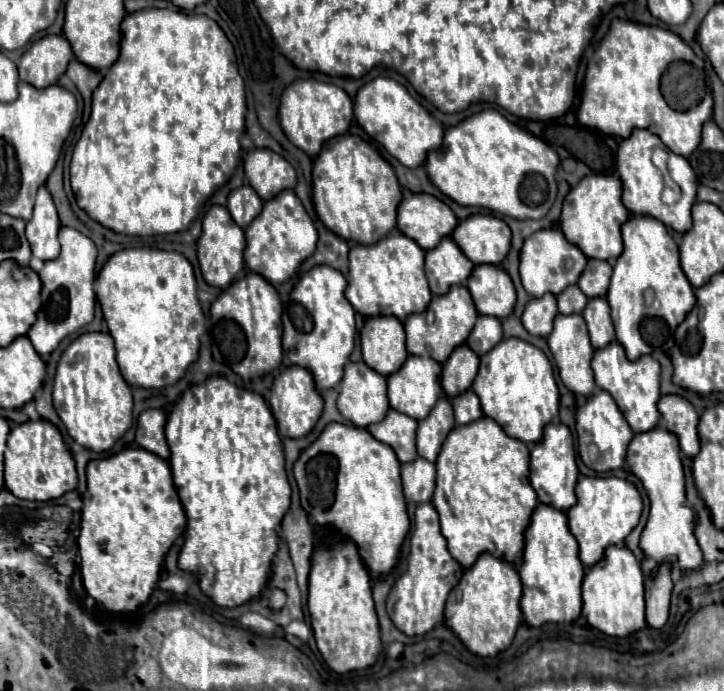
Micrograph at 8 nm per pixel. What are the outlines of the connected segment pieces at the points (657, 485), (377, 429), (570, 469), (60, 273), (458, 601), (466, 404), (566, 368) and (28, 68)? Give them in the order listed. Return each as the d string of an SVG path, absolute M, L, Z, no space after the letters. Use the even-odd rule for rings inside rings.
M663 429L637 433L627 449L627 467L643 483L651 503L649 519L639 539L639 547L645 557L653 559L657 567L667 563L671 569L677 567L683 573L699 571L703 567L703 553L693 533L693 509L685 505L685 481L677 437Z
M389 409L387 417L379 421L377 425L369 425L367 431L381 443L389 445L401 463L409 463L417 457L415 449L415 429L417 421L409 415L397 413L395 409Z
M549 423L543 433L543 441L531 447L531 485L537 491L537 497L541 503L555 507L559 511L567 511L577 503L575 497L575 483L579 477L577 461L575 461L575 449L573 449L573 437L563 423Z
M61 227L59 241L61 241L61 255L53 261L43 263L43 269L39 271L39 279L43 285L41 297L39 297L41 307L35 323L27 331L27 337L31 339L39 355L51 355L67 335L91 323L95 313L93 281L95 281L97 247L89 237L85 237L83 233L71 227Z
M483 553L477 563L463 573L457 589L449 593L445 605L445 625L473 655L493 657L511 645L521 623L521 591L523 587L517 571L505 559Z
M471 389L463 395L459 395L459 397L453 397L451 405L453 405L453 411L455 411L455 421L459 425L467 425L467 423L477 421L477 419L483 417L479 397Z
M557 315L553 333L547 337L549 349L553 353L553 359L559 369L559 377L563 385L573 391L575 395L591 397L595 393L595 379L591 371L591 359L593 359L593 347L589 343L589 333L585 329L585 321L581 315Z
M47 35L23 53L19 61L19 77L37 89L45 89L57 83L71 59L73 51L67 39L63 35Z

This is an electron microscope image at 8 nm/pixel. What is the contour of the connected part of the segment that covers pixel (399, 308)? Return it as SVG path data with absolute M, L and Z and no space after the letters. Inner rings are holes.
M389 235L371 247L351 245L347 301L357 313L367 317L395 315L399 321L405 321L413 313L423 313L433 297L427 285L423 257L425 251L405 235Z

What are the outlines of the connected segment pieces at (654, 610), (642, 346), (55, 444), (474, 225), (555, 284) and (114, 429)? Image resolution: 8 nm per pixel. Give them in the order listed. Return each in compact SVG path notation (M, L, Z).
M661 565L657 575L645 577L645 603L647 603L647 625L661 629L669 619L669 599L671 599L671 569Z
M631 215L629 221L621 227L621 231L623 231L625 249L621 257L615 261L611 287L607 291L607 301L611 307L611 319L615 325L617 341L623 345L629 359L637 359L641 355L655 357L657 351L667 355L667 349L673 347L675 329L681 325L681 321L695 305L695 291L689 285L689 279L685 277L685 273L681 273L679 249L661 221L647 215Z
M39 419L15 425L11 429L5 451L5 487L15 497L25 501L57 499L77 487L75 461L53 423Z
M471 215L453 231L457 247L473 265L501 265L511 249L511 229L493 215Z
M543 229L525 239L525 245L521 249L521 265L519 265L521 283L531 297L543 297L545 293L559 295L565 287L577 283L577 279L585 269L585 263L587 257L575 245L569 245L569 241L565 241L559 229Z
M85 333L77 337L61 355L53 385L53 407L67 433L85 449L109 451L125 435L133 421L131 387L119 373L113 337L109 333Z

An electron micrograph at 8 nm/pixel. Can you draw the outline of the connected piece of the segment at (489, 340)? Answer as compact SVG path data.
M481 315L477 319L477 325L473 329L473 333L469 335L467 345L481 357L485 355L489 349L493 349L493 345L497 345L503 339L503 331L501 331L501 323L497 317L487 317Z

